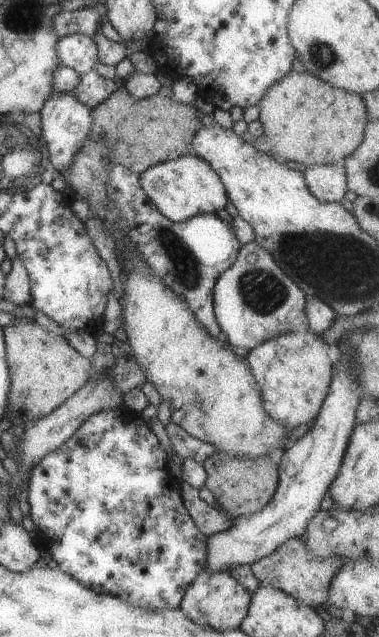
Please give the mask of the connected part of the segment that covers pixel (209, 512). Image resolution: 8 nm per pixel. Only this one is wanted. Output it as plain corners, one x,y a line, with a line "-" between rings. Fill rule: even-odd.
181,482
181,496
185,510
193,519
197,530
201,530
201,534
209,537
223,530
229,530
229,526
233,526
233,519
228,514
218,506
211,506
201,500
199,489

